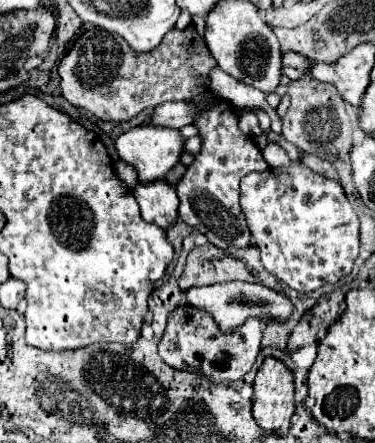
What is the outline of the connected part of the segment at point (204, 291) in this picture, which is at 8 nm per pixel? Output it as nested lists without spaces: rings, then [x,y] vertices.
[[[228,282],[228,284],[214,284],[214,286],[200,286],[200,288],[190,288],[186,292],[188,304],[208,308],[210,314],[216,318],[220,328],[224,332],[234,330],[236,326],[244,324],[248,316],[262,316],[264,312],[276,320],[286,320],[292,314],[292,302],[274,292],[272,288],[266,288],[262,284],[248,284],[248,282]]]

